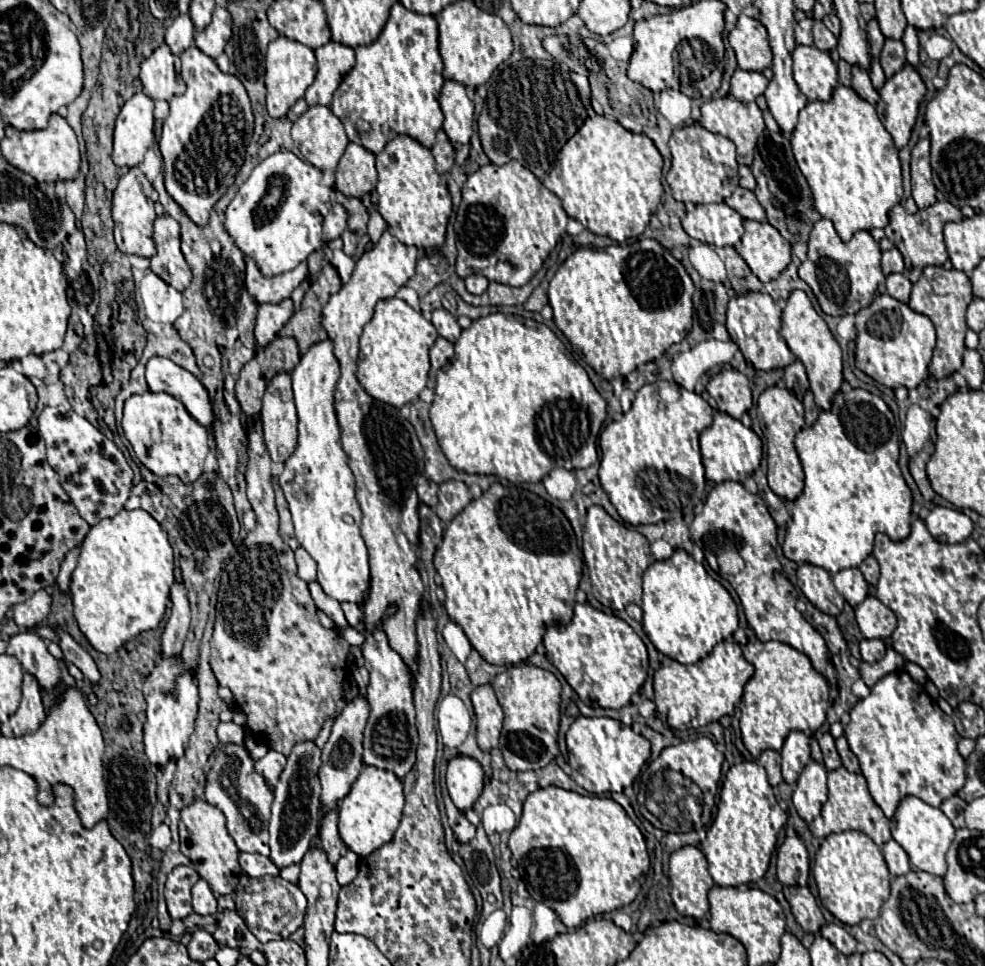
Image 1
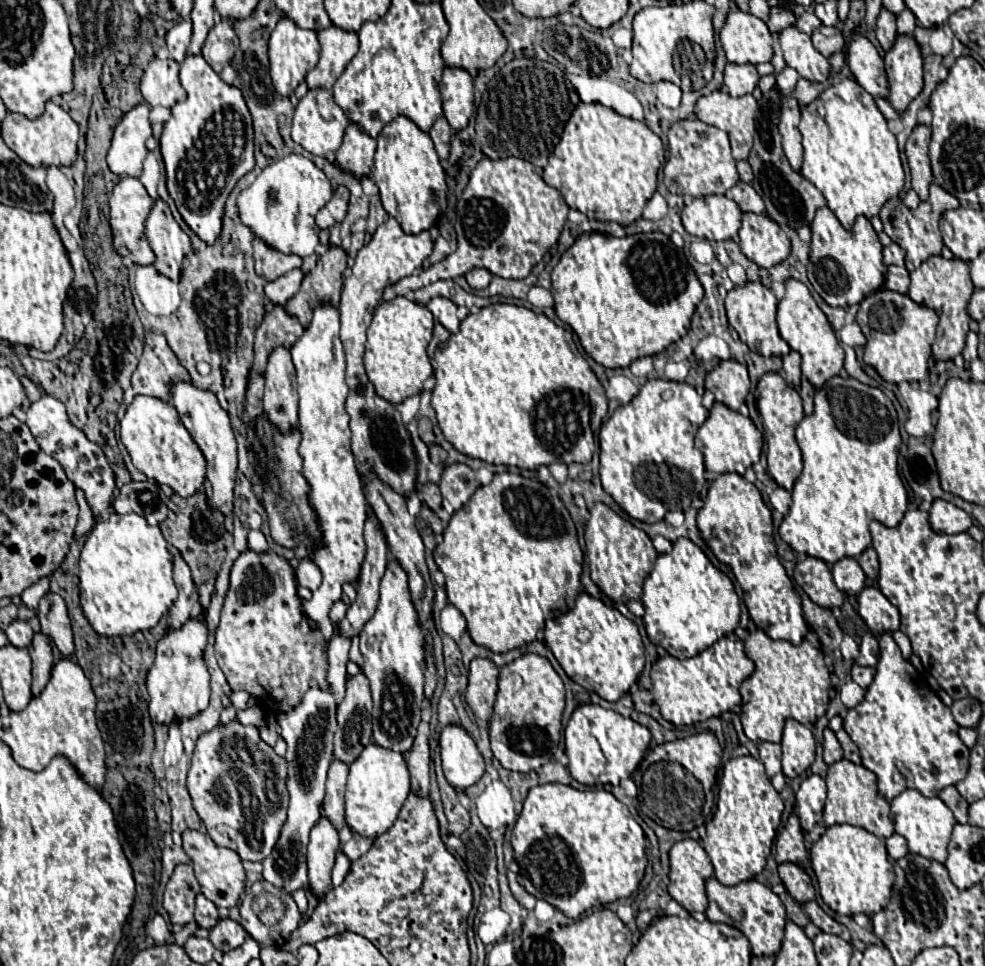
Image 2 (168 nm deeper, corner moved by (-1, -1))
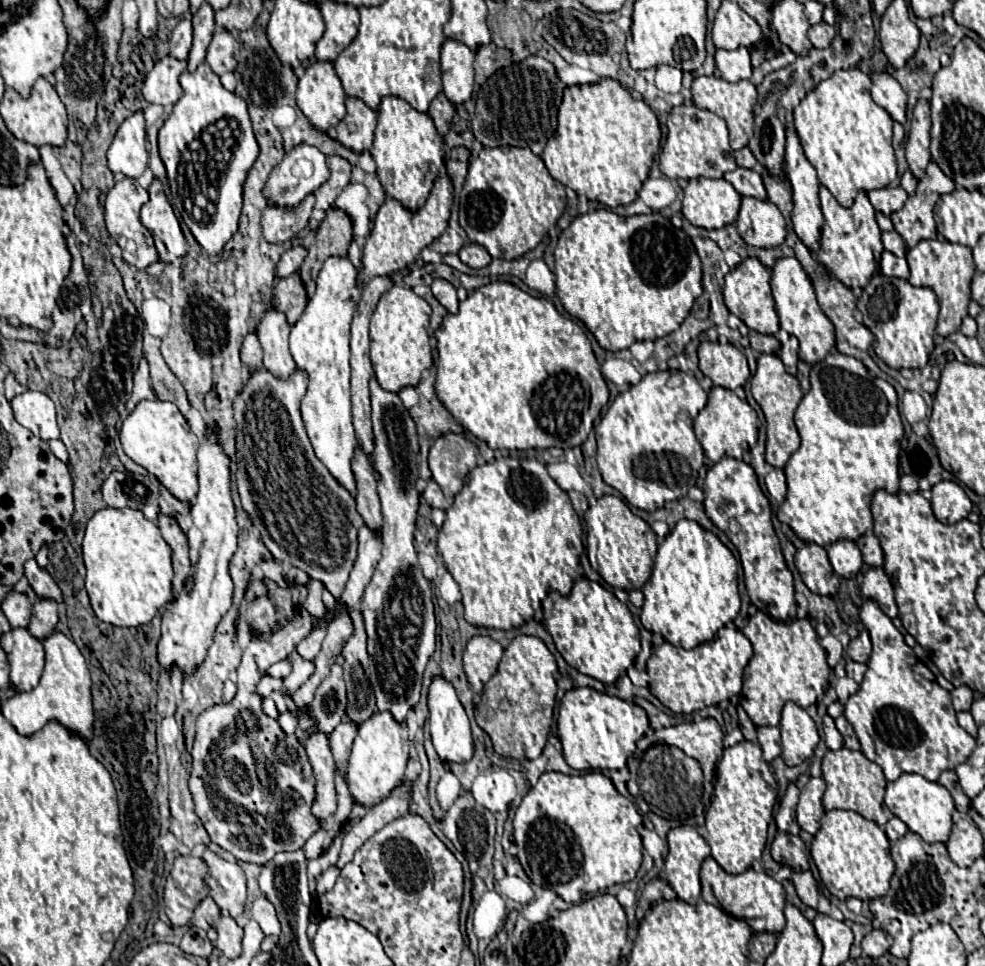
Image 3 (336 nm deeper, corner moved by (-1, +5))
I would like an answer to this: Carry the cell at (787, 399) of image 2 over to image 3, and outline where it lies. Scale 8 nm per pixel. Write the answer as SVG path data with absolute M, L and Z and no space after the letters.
M762 354L758 358L758 368L756 374L750 380L750 390L754 400L760 404L764 416L766 416L766 460L774 466L774 468L784 468L788 458L798 450L800 446L800 436L798 430L794 426L794 412L802 400L802 388L798 384L798 380L786 372L782 360L776 354Z

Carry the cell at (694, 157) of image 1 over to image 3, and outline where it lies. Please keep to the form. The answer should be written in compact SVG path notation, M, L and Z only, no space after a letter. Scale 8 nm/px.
M682 104L672 108L666 120L668 138L660 152L660 170L664 176L676 178L722 178L724 172L736 168L734 150L728 144L728 128L726 122L710 110L702 110L694 104Z

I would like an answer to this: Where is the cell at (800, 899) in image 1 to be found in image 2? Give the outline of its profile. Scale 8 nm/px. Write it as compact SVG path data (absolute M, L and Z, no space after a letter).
M780 864L780 866L778 866L778 874L780 874L786 890L790 892L790 896L792 896L798 904L806 904L806 902L812 902L812 900L814 900L816 892L814 892L812 880L810 880L810 876L808 876L800 866Z

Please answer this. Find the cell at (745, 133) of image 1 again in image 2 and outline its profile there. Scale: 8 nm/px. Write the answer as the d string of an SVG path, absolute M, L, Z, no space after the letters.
M724 90L702 96L696 104L696 116L702 122L726 130L732 144L732 156L736 160L746 160L752 150L756 112L758 104L752 94L732 98Z

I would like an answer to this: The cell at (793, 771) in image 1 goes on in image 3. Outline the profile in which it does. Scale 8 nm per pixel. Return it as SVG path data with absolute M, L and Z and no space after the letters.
M786 702L780 718L782 758L788 766L798 766L814 754L818 744L818 730L810 714L794 702Z

